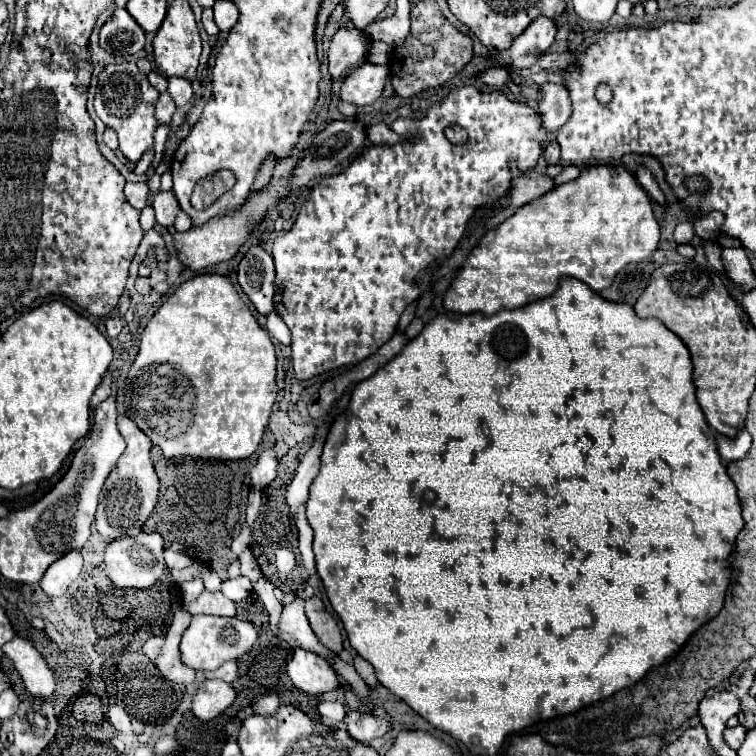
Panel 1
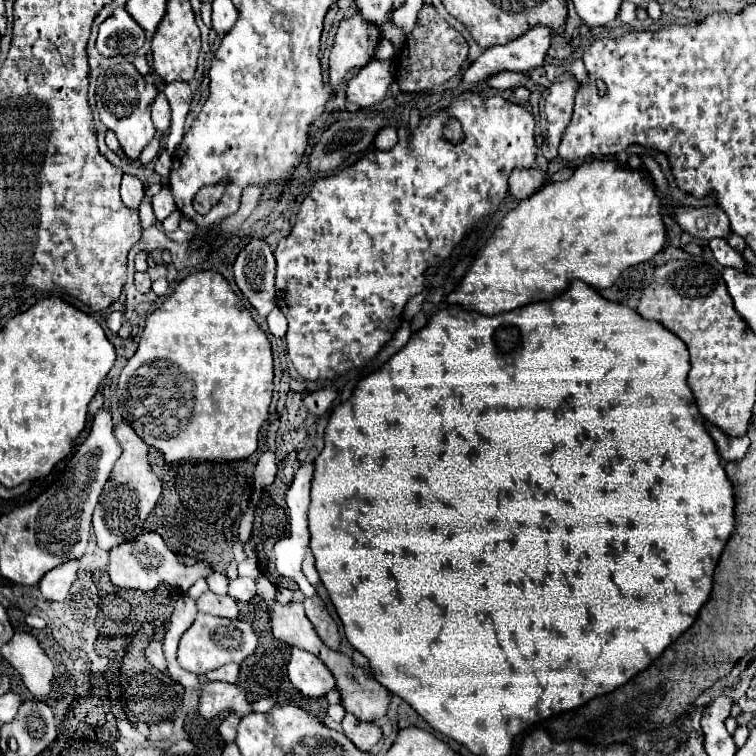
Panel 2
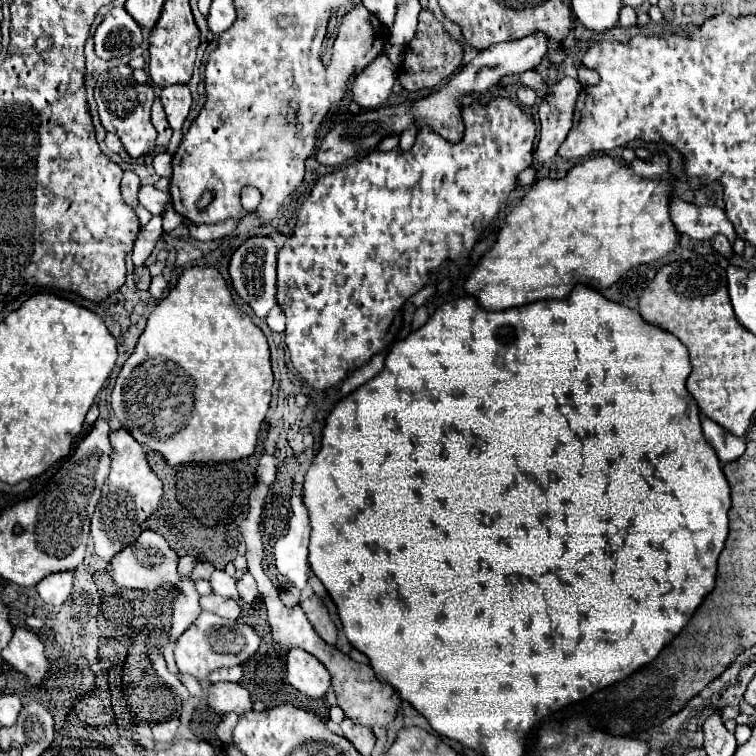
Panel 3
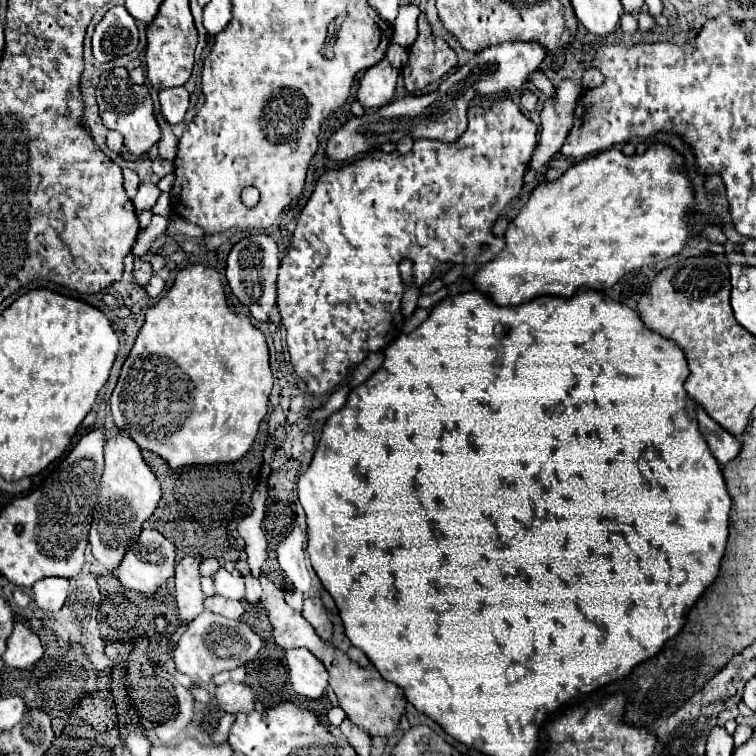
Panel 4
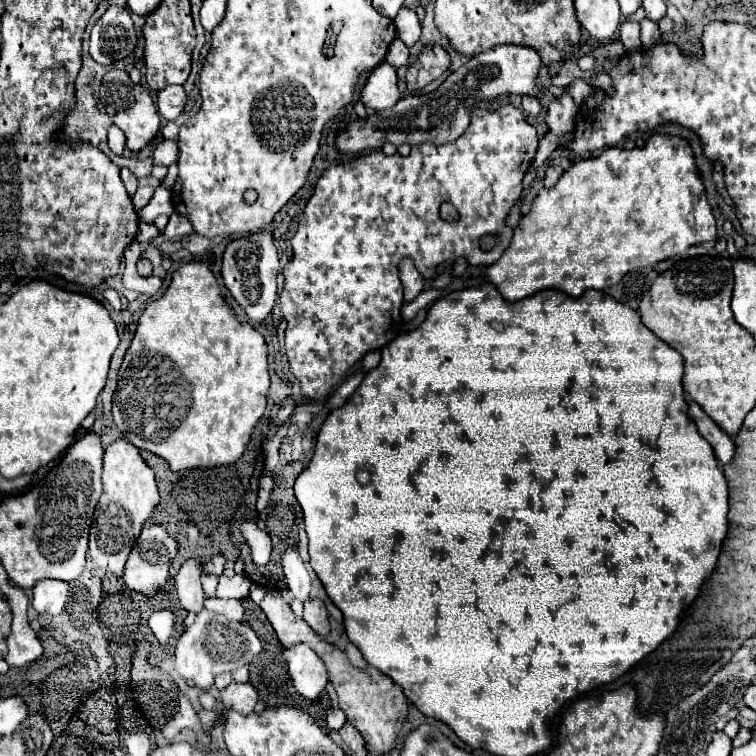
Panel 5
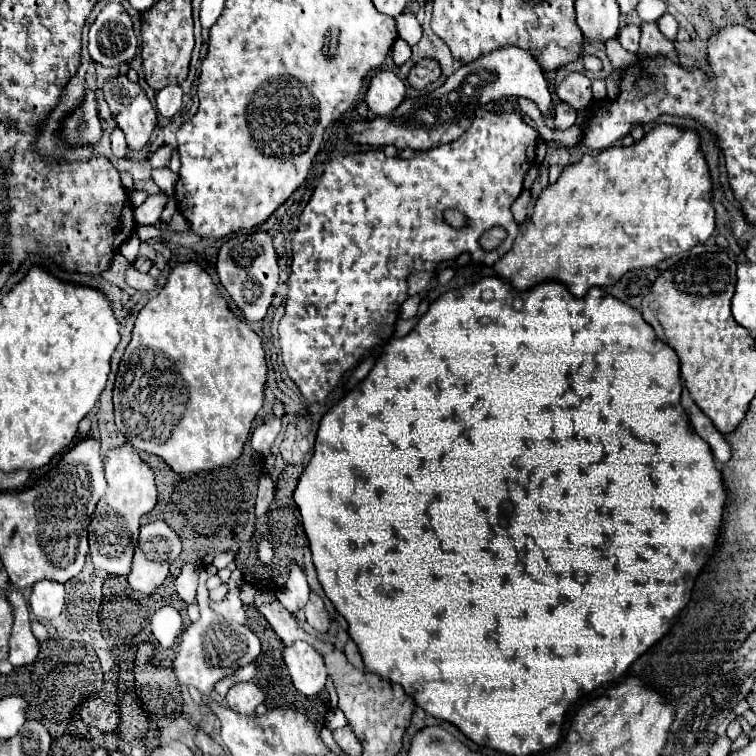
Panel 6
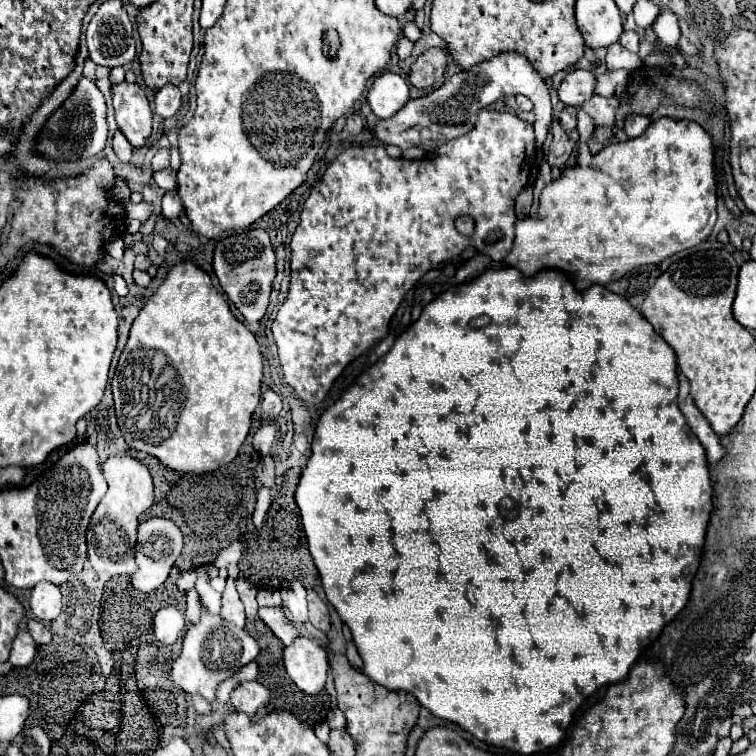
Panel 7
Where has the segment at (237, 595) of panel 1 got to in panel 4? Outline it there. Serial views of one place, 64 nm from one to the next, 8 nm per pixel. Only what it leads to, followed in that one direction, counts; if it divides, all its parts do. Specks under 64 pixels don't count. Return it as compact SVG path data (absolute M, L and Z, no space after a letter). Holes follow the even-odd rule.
M246 576L246 600L248 602L258 602L262 596L260 582L254 576Z

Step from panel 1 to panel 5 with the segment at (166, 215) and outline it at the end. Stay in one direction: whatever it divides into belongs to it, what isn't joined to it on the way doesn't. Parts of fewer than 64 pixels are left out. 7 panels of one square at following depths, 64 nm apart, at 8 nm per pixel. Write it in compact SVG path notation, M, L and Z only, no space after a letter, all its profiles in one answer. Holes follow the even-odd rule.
M144 186L144 188L138 188L138 190L136 190L136 194L132 196L134 208L136 208L136 210L140 210L144 204L148 204L148 200L152 198L152 194L154 194L154 188L148 188L148 186Z

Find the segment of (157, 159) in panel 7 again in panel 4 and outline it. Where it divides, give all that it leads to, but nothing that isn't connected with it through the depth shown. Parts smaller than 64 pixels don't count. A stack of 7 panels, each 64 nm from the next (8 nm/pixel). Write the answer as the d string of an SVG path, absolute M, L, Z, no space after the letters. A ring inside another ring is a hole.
M158 114L156 118L158 118L158 124L160 124L160 128L162 128L162 138L160 138L160 142L158 142L158 158L162 158L162 160L166 160L166 162L174 162L176 150L178 150L178 140L176 140L176 136L172 134L168 122L162 118L162 114Z

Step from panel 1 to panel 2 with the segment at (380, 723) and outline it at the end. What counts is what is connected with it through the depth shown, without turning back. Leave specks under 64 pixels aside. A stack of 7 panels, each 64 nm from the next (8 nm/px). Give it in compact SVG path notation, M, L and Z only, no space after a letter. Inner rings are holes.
M346 714L342 720L342 732L364 752L368 752L368 746L374 746L382 736L381 730L372 722L358 722L352 714Z

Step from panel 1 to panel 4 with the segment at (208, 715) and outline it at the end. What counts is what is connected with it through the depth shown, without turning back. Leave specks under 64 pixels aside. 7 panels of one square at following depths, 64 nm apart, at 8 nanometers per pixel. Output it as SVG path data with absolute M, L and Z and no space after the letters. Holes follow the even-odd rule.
M226 682L216 688L216 700L218 706L224 712L252 712L254 710L254 694L246 684L236 684L236 682Z

